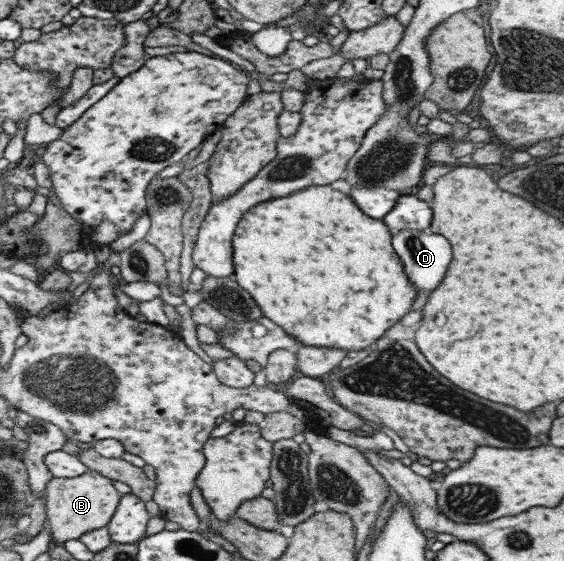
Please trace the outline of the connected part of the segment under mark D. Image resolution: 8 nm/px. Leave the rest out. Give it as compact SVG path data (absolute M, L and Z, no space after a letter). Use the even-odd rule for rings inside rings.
M402 229L391 233L394 253L416 289L434 289L450 263L450 243L424 230Z

